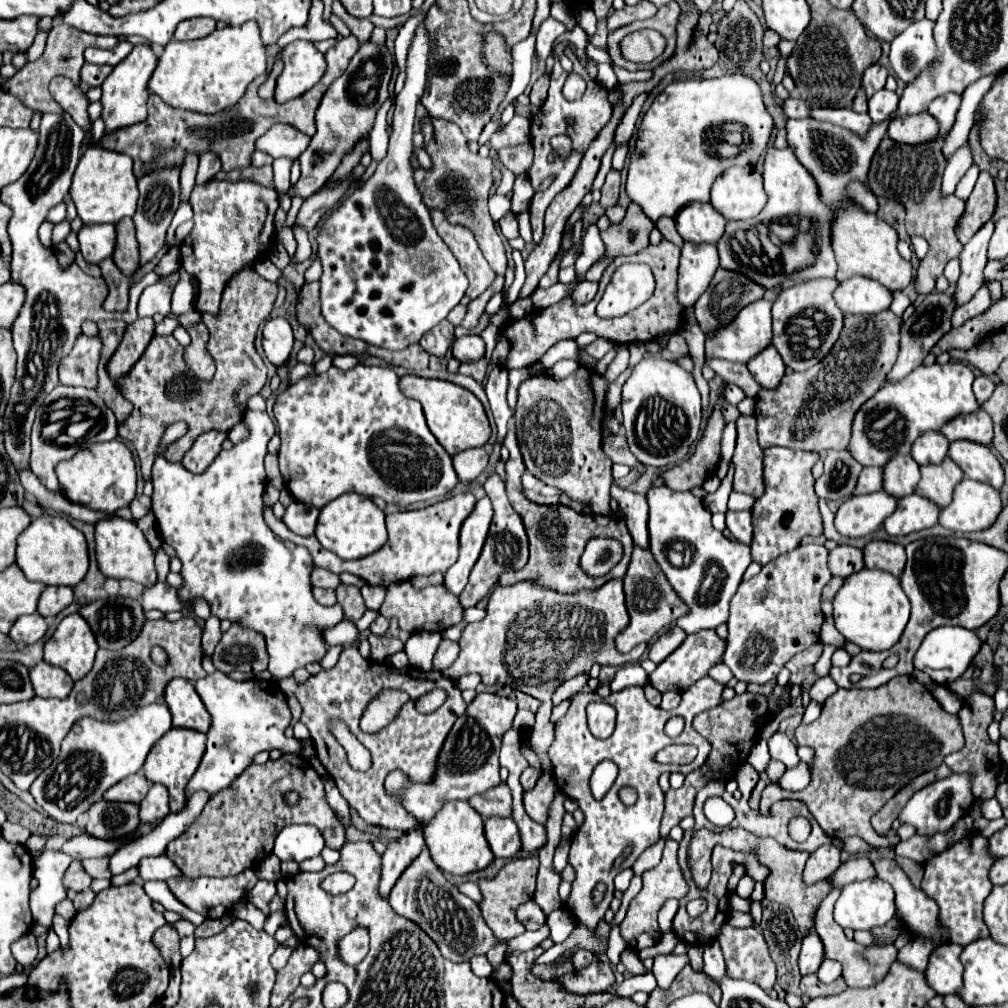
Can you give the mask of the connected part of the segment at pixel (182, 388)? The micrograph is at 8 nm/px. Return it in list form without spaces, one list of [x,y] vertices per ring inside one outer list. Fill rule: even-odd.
[[[242,270],[228,281],[222,294],[220,314],[202,316],[204,324],[210,330],[210,342],[206,350],[216,364],[216,374],[210,382],[204,382],[196,378],[194,372],[190,372],[190,368],[184,362],[184,356],[178,356],[178,342],[172,335],[155,335],[142,358],[132,366],[132,370],[124,378],[118,378],[116,384],[120,388],[120,394],[134,404],[132,414],[118,424],[118,436],[134,444],[140,458],[140,470],[144,480],[152,476],[150,470],[156,458],[158,442],[166,426],[172,424],[174,420],[188,422],[190,430],[170,450],[164,452],[164,458],[168,462],[180,462],[182,456],[190,450],[192,442],[202,432],[208,430],[230,432],[232,426],[236,426],[242,420],[248,398],[260,394],[268,379],[266,364],[262,362],[261,356],[254,348],[254,338],[258,326],[274,310],[276,296],[278,286],[264,280],[254,270]],[[236,392],[238,398],[234,398]],[[242,394],[246,394],[248,398],[242,398]]]

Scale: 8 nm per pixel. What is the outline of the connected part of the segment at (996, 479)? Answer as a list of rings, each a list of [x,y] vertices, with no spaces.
[[[956,440],[950,442],[948,456],[962,468],[966,478],[990,484],[996,490],[1004,484],[1004,470],[988,446],[970,440]]]

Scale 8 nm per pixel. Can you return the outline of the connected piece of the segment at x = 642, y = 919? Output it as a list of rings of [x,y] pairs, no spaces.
[[[666,838],[664,842],[664,854],[662,854],[662,862],[644,872],[642,874],[642,890],[640,894],[630,902],[630,908],[628,908],[628,914],[624,918],[624,922],[620,924],[620,936],[624,938],[626,946],[634,948],[634,950],[642,950],[642,948],[648,948],[648,946],[654,946],[658,944],[662,932],[658,928],[658,922],[656,922],[656,914],[658,910],[662,908],[662,904],[670,898],[682,898],[686,892],[688,892],[688,884],[678,868],[678,860],[676,860],[676,850],[678,850],[678,842],[674,842],[672,838]]]

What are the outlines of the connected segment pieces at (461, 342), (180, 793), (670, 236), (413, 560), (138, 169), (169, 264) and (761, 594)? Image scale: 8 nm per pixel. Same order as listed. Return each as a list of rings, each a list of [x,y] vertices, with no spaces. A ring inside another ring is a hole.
[[[480,336],[456,338],[452,344],[452,356],[460,362],[476,362],[484,356],[484,340]]]
[[[174,726],[172,730],[168,730],[168,734],[164,734],[164,738],[160,738],[152,746],[152,754],[148,754],[148,762],[144,762],[146,778],[150,782],[160,782],[168,788],[172,812],[180,812],[180,808],[184,806],[184,788],[200,764],[204,746],[206,746],[206,736],[202,732]]]
[[[658,218],[656,220],[656,228],[662,232],[662,236],[666,238],[666,240],[670,240],[672,244],[676,244],[676,246],[682,246],[684,244],[684,240],[680,238],[680,234],[676,232],[676,224],[674,224],[674,218]]]
[[[464,492],[448,500],[442,500],[438,504],[432,504],[428,508],[422,508],[422,510],[388,514],[386,516],[388,542],[380,550],[376,550],[376,554],[370,554],[368,558],[360,558],[360,560],[342,560],[336,554],[324,550],[324,546],[316,540],[316,536],[294,534],[292,530],[286,528],[282,520],[274,516],[270,506],[264,506],[264,520],[280,540],[288,540],[288,542],[308,548],[316,566],[326,568],[334,574],[350,572],[350,574],[364,578],[372,586],[388,588],[392,582],[402,582],[414,576],[428,576],[434,572],[446,572],[458,558],[458,532],[466,516],[472,512],[474,504],[476,504],[476,498],[470,492]]]
[[[348,36],[336,42],[326,52],[326,72],[324,78],[308,92],[304,92],[298,98],[292,98],[284,104],[278,104],[274,100],[262,100],[258,98],[256,90],[246,90],[244,98],[236,106],[230,106],[228,110],[222,110],[220,114],[198,114],[198,112],[188,112],[188,110],[178,110],[162,102],[160,96],[150,94],[148,100],[148,118],[144,122],[138,122],[136,126],[124,126],[124,130],[114,130],[112,134],[104,134],[98,142],[98,146],[104,146],[114,152],[124,152],[134,160],[134,174],[136,178],[142,178],[148,174],[148,170],[156,170],[156,166],[178,166],[182,168],[184,156],[188,152],[192,154],[202,154],[202,152],[214,152],[222,160],[222,170],[234,170],[234,168],[248,168],[252,162],[252,152],[256,140],[276,122],[284,122],[290,126],[296,126],[304,134],[312,136],[316,132],[316,106],[320,104],[320,98],[328,90],[328,86],[348,68],[348,62],[352,54],[358,50],[358,38]]]
[[[170,248],[156,265],[154,272],[160,276],[168,276],[172,272],[176,272],[181,266],[180,248]]]
[[[808,544],[768,562],[754,578],[742,580],[730,602],[728,640],[722,656],[722,664],[732,670],[738,682],[766,684],[794,654],[818,642],[824,622],[820,594],[830,576],[828,550],[820,544]]]

